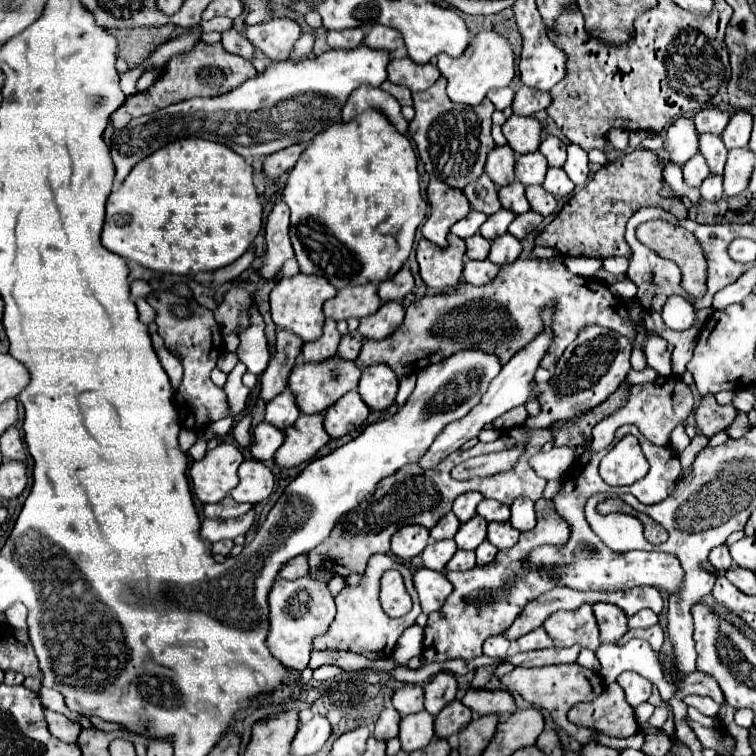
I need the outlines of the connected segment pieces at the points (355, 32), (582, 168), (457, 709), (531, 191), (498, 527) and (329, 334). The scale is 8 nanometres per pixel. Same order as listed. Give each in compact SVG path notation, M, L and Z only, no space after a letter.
M348 28L348 30L330 30L328 44L330 48L358 48L364 40L362 28Z
M568 144L566 150L568 158L562 168L576 186L582 186L588 180L588 154L576 144Z
M460 700L448 704L434 720L434 732L438 738L448 738L458 734L472 720L472 710L468 710Z
M528 186L526 200L530 202L530 208L542 216L550 216L556 210L556 198L548 194L542 186Z
M490 522L488 524L488 542L492 542L498 550L502 548L512 548L518 542L520 532L516 528L512 528L510 522Z
M326 318L322 336L318 340L306 342L302 346L304 362L324 362L324 360L332 358L336 354L338 342L340 342L340 334L336 330L336 322L332 318Z

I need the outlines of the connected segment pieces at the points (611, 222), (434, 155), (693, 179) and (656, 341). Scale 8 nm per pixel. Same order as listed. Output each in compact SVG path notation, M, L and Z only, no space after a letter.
M634 150L622 158L602 166L588 184L578 188L570 202L560 210L560 214L544 228L536 238L536 246L556 248L562 256L590 256L590 258L610 258L624 256L630 258L630 246L624 240L626 222L630 216L644 208L656 206L664 208L676 218L686 218L686 206L676 198L660 198L658 190L664 186L662 178L662 158L650 150Z
M438 78L428 90L412 94L412 100L416 114L410 120L408 132L416 144L420 160L426 166L426 172L458 190L464 190L464 186L476 182L476 178L480 178L484 172L488 152L496 146L490 136L494 112L492 102L488 98L484 98L476 106L450 102L450 98L446 96L444 78Z
M696 154L692 160L688 160L684 166L684 182L692 188L698 188L710 174L710 168L706 164L706 160L702 158L702 154Z
M648 332L644 348L642 348L644 356L646 356L646 364L650 368L654 368L660 376L670 376L672 368L670 368L670 350L668 350L668 342L664 338L660 338L654 332Z

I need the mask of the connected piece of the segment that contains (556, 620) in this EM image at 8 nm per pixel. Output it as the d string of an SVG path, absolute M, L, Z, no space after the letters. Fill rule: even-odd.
M584 604L572 612L552 614L544 622L544 628L556 644L560 642L560 646L580 644L582 648L588 648L592 652L596 650L596 646L600 646L598 624L596 624L590 604Z

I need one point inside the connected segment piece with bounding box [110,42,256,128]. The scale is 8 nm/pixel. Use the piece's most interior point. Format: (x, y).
(208, 70)

